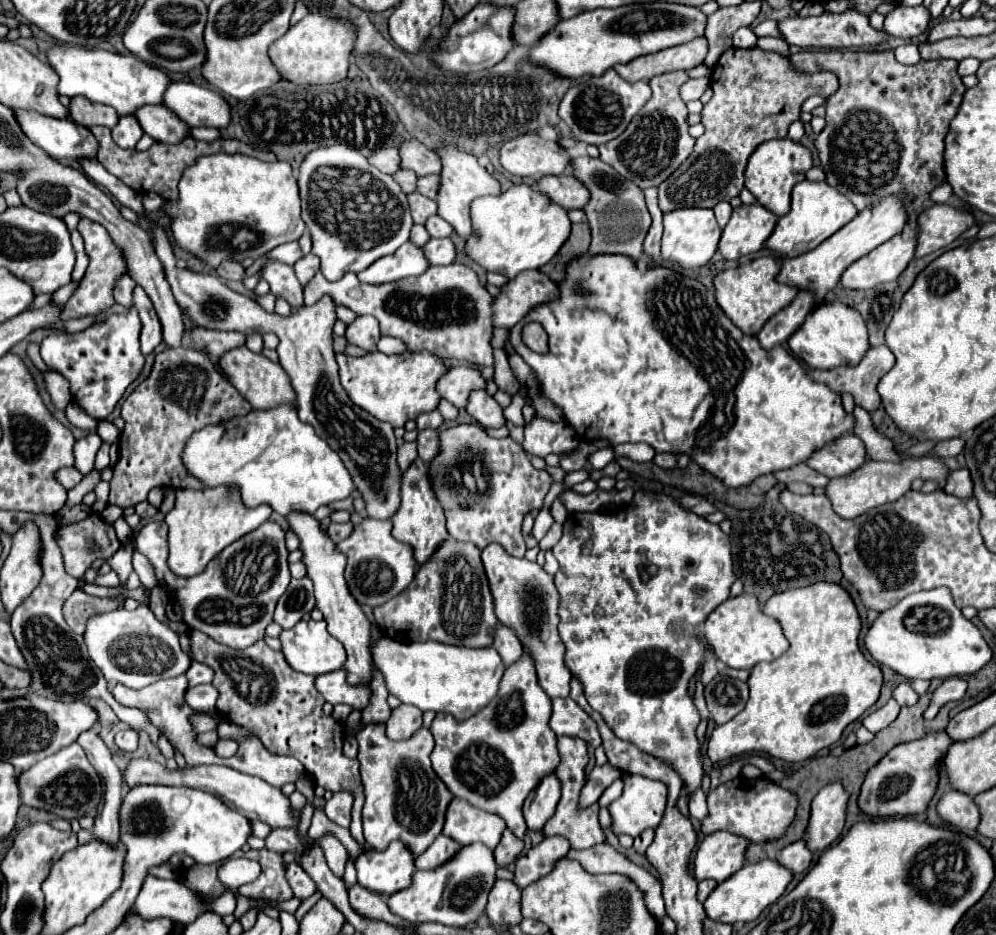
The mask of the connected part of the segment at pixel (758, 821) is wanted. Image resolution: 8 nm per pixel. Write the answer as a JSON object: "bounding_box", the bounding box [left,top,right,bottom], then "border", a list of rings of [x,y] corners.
{"bounding_box":[700,775,798,843],"border":[[[740,775],[708,793],[708,817],[702,819],[700,831],[704,835],[728,831],[748,839],[750,843],[766,843],[782,837],[788,831],[790,823],[796,817],[796,809],[798,809],[796,793],[790,793],[788,789],[776,785],[766,777],[746,779],[744,775]]]}

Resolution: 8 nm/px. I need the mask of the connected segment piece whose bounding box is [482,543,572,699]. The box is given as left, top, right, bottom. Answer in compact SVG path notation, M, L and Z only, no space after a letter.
M490 543L482 549L482 563L488 575L488 583L496 601L496 617L506 625L512 625L520 637L520 641L530 649L532 657L536 659L538 683L540 687L554 699L554 697L568 697L570 695L570 669L564 663L564 643L558 637L558 593L554 587L552 577L540 569L536 563L528 559L516 559L504 551L502 545Z

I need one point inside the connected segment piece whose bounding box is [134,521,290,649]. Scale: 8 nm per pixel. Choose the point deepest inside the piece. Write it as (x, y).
(233, 600)

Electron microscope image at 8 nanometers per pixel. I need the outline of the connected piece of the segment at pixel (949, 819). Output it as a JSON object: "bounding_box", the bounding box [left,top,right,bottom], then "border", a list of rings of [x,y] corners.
{"bounding_box":[936,791,980,831],"border":[[[948,791],[946,795],[942,795],[942,799],[938,801],[936,807],[940,819],[944,819],[948,825],[960,829],[960,831],[968,831],[968,813],[970,813],[970,831],[976,829],[976,825],[980,823],[980,813],[972,801],[972,797],[960,793],[960,791]]]}

